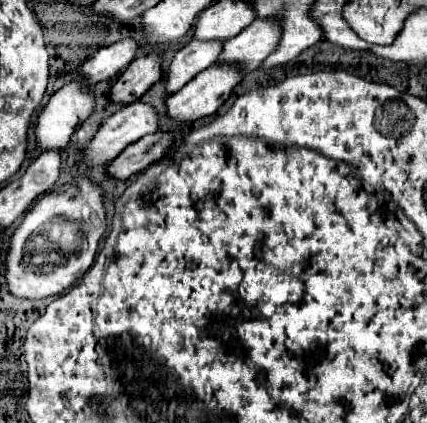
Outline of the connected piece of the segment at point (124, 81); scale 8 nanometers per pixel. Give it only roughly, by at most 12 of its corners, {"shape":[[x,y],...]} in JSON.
{"shape":[[161,59],[131,61],[107,97],[113,103],[137,101],[161,79]]}

